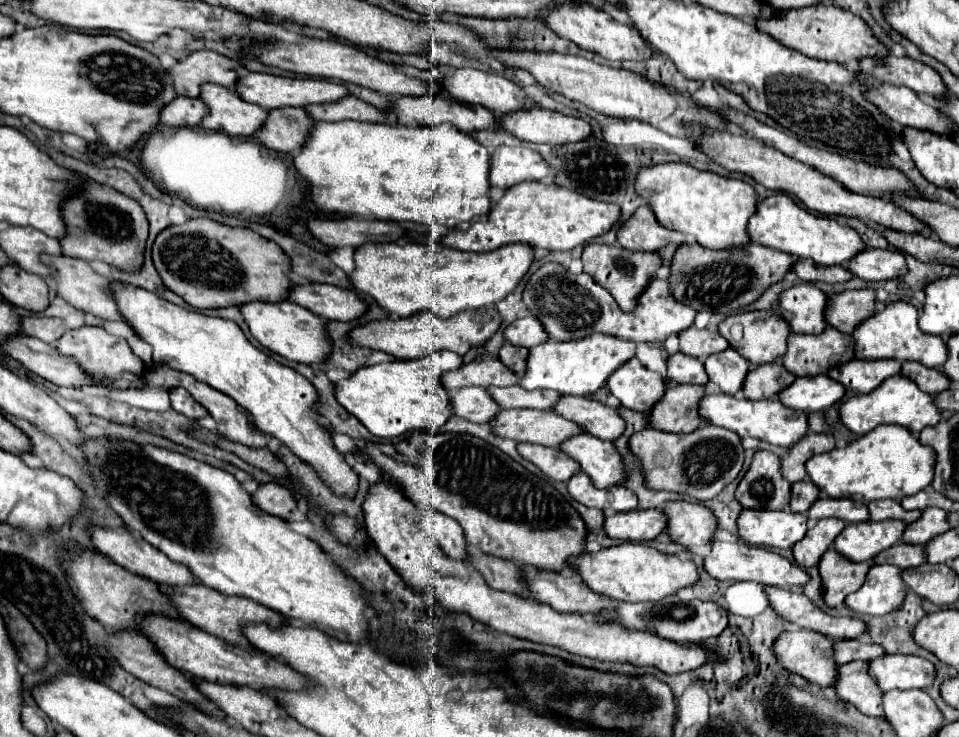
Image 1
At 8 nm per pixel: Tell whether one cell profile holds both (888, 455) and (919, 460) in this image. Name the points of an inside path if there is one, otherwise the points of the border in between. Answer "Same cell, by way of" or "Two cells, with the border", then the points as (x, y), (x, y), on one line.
Same cell, by way of (904, 459)

